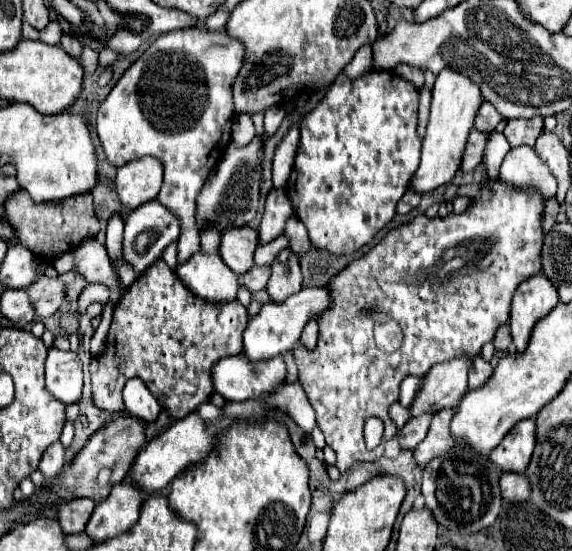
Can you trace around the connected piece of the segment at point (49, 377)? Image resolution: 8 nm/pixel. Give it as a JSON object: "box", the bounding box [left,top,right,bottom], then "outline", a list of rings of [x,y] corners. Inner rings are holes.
{"box":[45,349,83,403],"outline":[[[49,349],[45,361],[45,385],[47,391],[61,403],[79,403],[83,391],[83,371],[77,353]]]}

